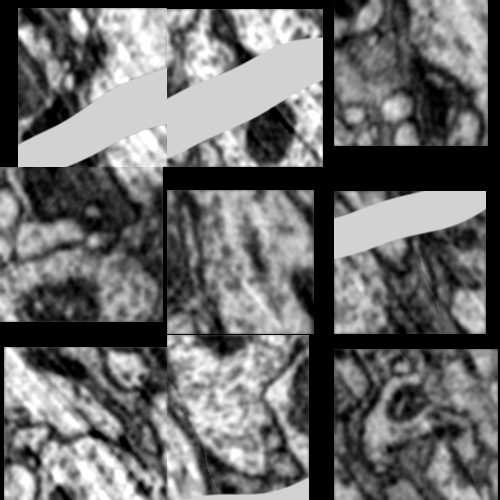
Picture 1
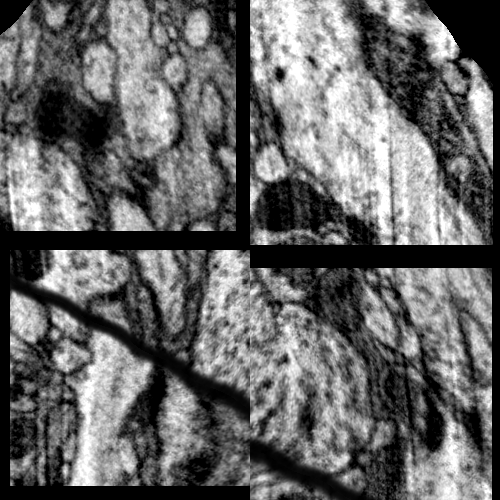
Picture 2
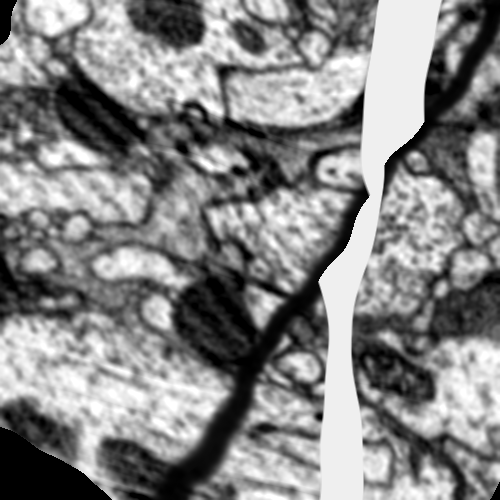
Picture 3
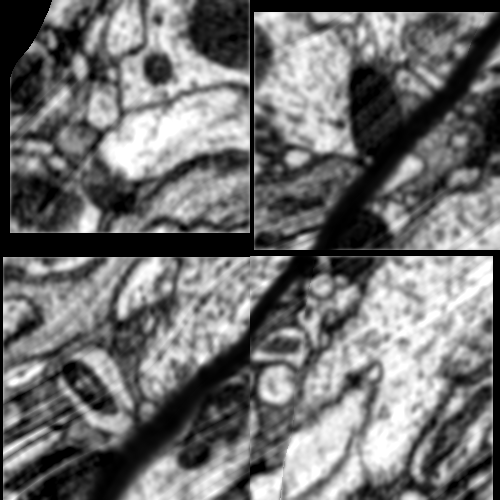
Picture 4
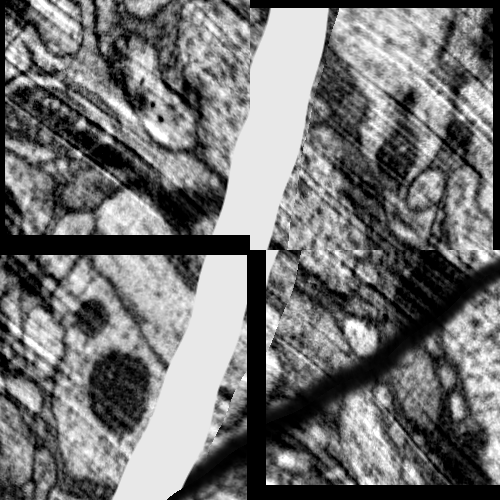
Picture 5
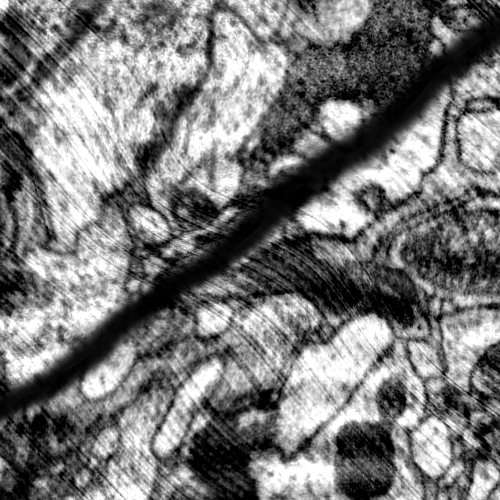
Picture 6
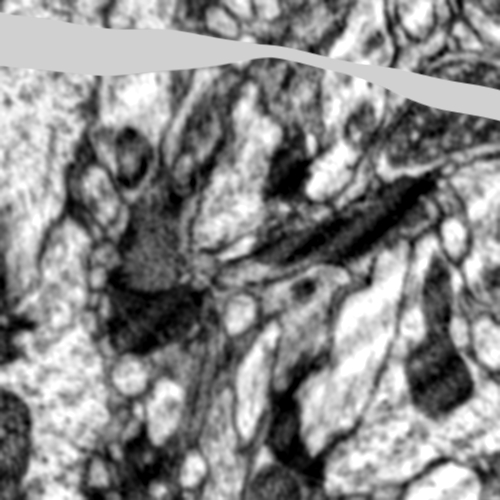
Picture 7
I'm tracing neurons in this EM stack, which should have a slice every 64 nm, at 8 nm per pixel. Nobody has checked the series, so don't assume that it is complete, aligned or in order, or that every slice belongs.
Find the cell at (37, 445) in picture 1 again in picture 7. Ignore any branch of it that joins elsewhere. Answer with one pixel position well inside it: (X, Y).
(454, 235)

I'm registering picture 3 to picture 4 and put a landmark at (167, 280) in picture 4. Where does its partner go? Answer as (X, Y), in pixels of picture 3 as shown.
(347, 183)

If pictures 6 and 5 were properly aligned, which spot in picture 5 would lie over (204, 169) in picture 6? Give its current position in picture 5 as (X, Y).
(392, 119)

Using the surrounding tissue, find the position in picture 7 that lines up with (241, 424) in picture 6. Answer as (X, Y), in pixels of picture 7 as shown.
(299, 403)

